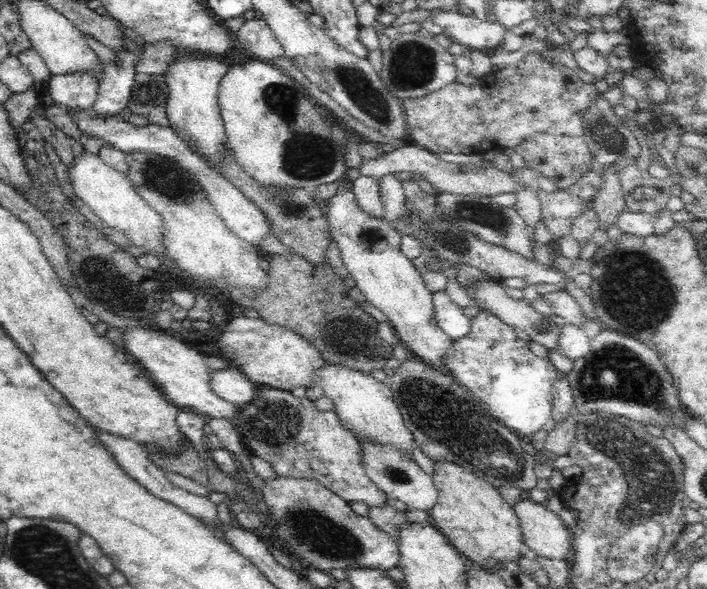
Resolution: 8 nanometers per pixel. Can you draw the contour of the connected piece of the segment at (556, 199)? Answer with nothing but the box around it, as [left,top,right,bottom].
[536,188,593,238]

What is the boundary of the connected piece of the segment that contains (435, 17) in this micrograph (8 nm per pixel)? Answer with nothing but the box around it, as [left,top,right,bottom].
[426,12,511,52]

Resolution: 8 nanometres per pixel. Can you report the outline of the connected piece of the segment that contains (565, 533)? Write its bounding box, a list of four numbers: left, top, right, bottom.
[513,496,572,562]

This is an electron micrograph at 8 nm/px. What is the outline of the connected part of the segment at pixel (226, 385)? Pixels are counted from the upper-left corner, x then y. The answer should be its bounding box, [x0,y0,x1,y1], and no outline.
[210,368,258,405]

